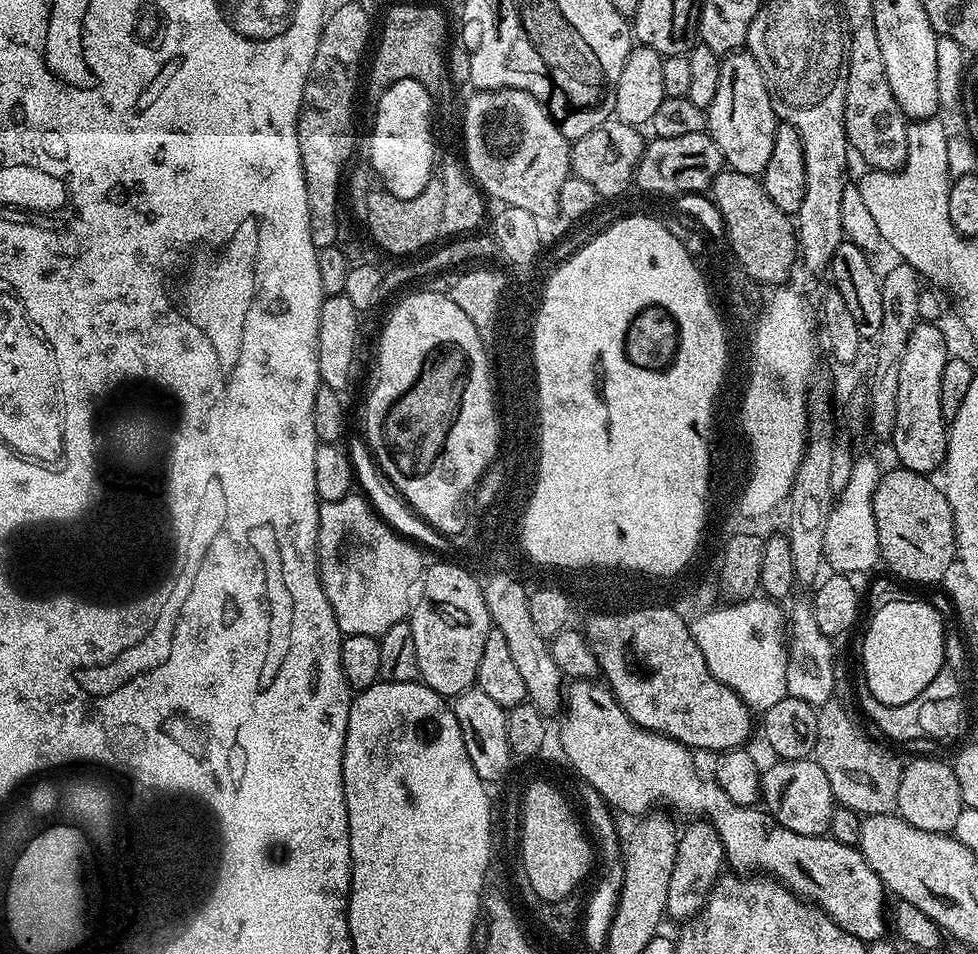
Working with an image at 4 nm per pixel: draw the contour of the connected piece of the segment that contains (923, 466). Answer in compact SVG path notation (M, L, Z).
M932 322L917 323L909 334L898 370L898 418L890 447L896 451L899 467L932 474L948 452L949 425L942 418L942 366L950 359L948 344Z

